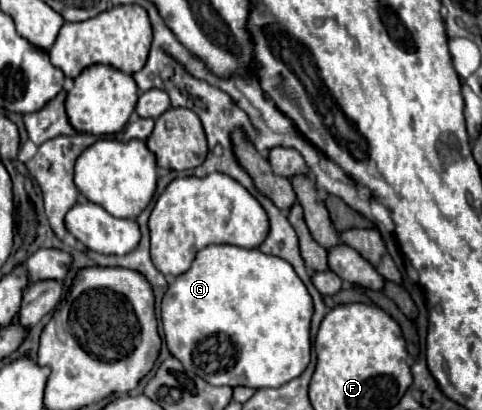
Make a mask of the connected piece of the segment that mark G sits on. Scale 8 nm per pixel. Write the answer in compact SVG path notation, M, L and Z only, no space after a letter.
M208 245L208 247L198 251L192 267L184 275L178 275L168 285L168 289L162 297L160 309L162 309L162 327L164 327L164 339L166 339L168 351L176 359L182 361L182 365L188 373L202 377L210 385L230 385L230 387L244 385L244 387L252 387L252 389L280 387L284 383L288 383L290 379L298 377L310 363L310 319L312 319L312 313L314 313L312 297L308 295L300 277L294 273L292 265L288 261L276 257L276 255L266 255L258 249L244 249L244 247L236 247L236 245Z

